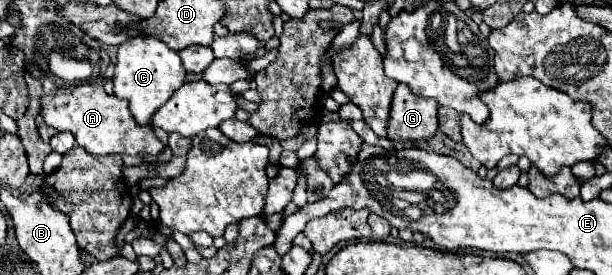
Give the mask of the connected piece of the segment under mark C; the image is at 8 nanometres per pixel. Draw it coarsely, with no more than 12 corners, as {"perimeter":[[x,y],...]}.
{"perimeter":[[150,36],[118,46],[114,94],[134,120],[186,82],[178,52]]}

